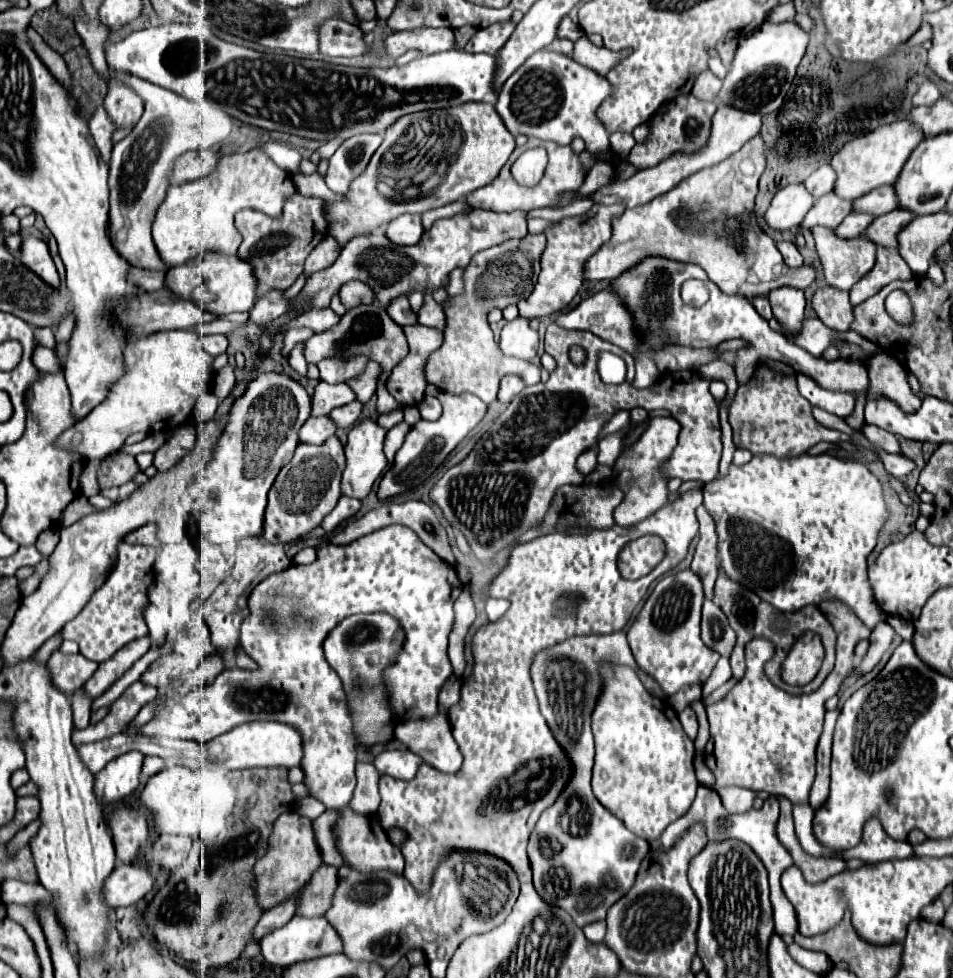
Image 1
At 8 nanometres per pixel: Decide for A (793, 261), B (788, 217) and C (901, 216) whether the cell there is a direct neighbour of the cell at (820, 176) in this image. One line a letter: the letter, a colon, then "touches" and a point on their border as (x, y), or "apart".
A: apart
B: touches (809, 191)
C: apart

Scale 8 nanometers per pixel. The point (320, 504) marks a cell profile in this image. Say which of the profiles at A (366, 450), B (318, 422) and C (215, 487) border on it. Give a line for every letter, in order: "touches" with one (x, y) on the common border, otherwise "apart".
A: touches (343, 470)
B: touches (320, 443)
C: touches (271, 486)

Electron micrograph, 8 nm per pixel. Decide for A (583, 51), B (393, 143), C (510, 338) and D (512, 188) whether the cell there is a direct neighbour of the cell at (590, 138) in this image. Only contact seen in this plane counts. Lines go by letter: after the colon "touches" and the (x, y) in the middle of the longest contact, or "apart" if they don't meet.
A: touches (587, 67)
B: touches (503, 122)
C: apart
D: touches (548, 140)

